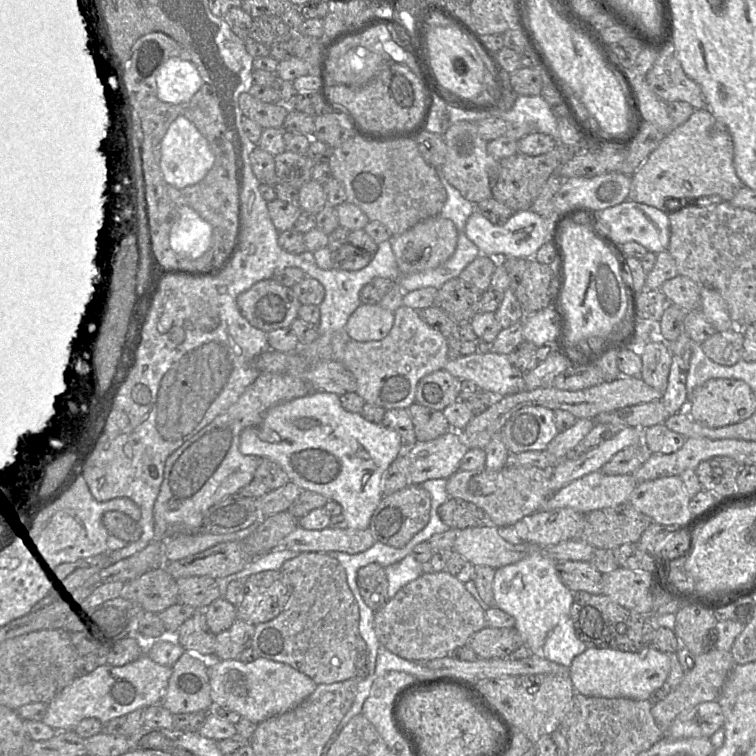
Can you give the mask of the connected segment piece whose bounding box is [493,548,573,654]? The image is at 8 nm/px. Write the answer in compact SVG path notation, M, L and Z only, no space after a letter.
M541 548L540 552L531 553L519 562L500 567L495 571L493 581L495 607L514 617L515 628L521 634L524 645L528 646L534 654L540 654L547 635L559 621L565 616L570 616L573 592L560 579L556 568L557 563L558 561L543 553Z

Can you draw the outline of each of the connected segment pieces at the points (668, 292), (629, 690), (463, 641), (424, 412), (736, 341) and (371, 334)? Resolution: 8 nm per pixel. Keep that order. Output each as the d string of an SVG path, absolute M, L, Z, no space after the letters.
M677 275L665 281L661 291L667 298L667 304L673 304L685 311L700 309L700 285L687 276Z
M648 647L640 652L623 652L608 648L587 648L583 653L577 655L568 668L568 676L571 679L576 693L583 694L584 696L604 697L604 698L630 698L634 700L648 700L652 692L662 687L670 671L670 655L674 653L663 653L655 648Z
M430 569L399 589L381 609L375 611L374 617L374 630L380 644L397 656L416 662L448 656L456 648L466 645L472 635L485 627L485 612L465 585L448 571L434 572Z
M415 402L408 408L408 411L417 441L436 439L451 429L443 411L431 409Z
M734 327L726 331L717 331L701 343L705 355L713 362L731 366L737 363L743 352L743 328Z
M361 304L349 317L344 328L348 339L369 342L384 339L394 324L394 312L379 304Z

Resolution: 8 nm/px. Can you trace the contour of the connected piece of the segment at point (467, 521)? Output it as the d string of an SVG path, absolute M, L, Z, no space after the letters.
M449 498L438 507L438 515L450 529L462 530L489 524L489 517L482 508L460 498Z

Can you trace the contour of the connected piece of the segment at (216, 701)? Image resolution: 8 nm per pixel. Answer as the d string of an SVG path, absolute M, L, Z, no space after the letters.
M258 657L253 662L214 660L209 663L210 694L214 707L237 712L242 718L260 722L291 711L307 699L317 684L289 664Z

